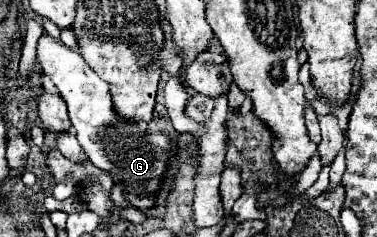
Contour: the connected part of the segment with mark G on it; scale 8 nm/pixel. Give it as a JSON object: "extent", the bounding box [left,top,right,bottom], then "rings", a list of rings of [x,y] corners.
{"extent":[38,34,170,208],"rings":[[[42,34],[38,40],[38,64],[52,78],[60,96],[66,100],[76,138],[90,162],[114,174],[114,184],[124,190],[124,196],[132,206],[152,208],[154,192],[158,190],[158,184],[166,170],[170,138],[166,134],[160,134],[160,140],[140,138],[138,124],[124,122],[118,118],[118,114],[114,114],[106,82],[100,80],[98,74],[94,74],[84,62],[84,58],[76,50],[68,48],[62,40],[52,38],[50,34]]]}

